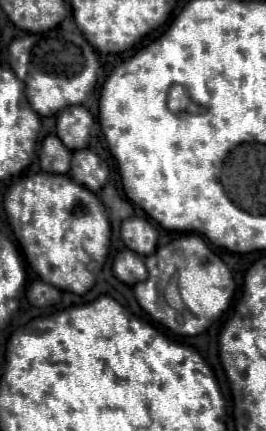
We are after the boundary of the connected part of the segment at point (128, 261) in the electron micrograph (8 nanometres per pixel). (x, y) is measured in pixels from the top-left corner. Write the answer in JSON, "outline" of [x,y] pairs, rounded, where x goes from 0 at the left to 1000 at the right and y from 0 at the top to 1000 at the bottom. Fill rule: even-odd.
{"outline":[[[459,580],[436,603],[429,603],[429,640],[444,650],[459,650],[466,659],[511,659],[549,650],[549,617],[541,617],[541,599],[496,580]]]}

